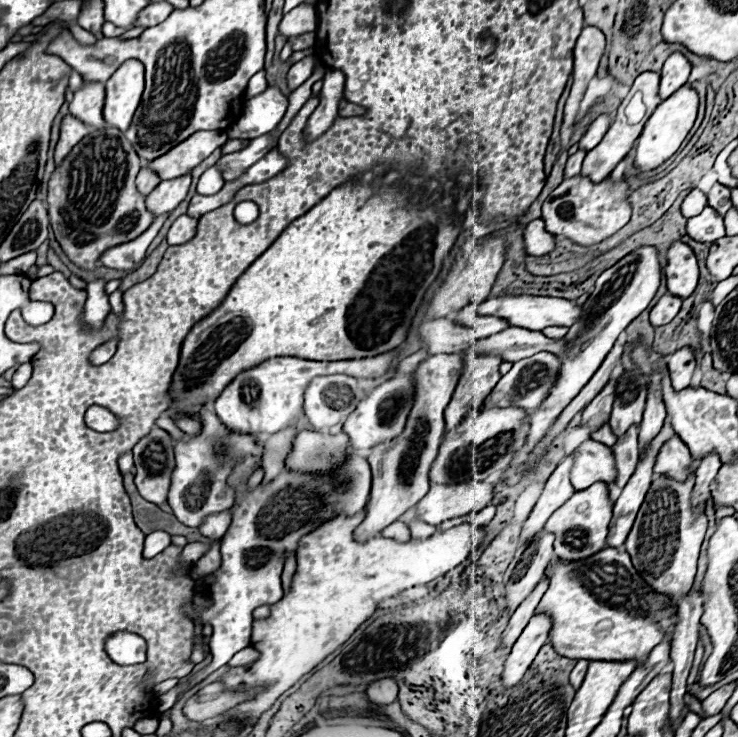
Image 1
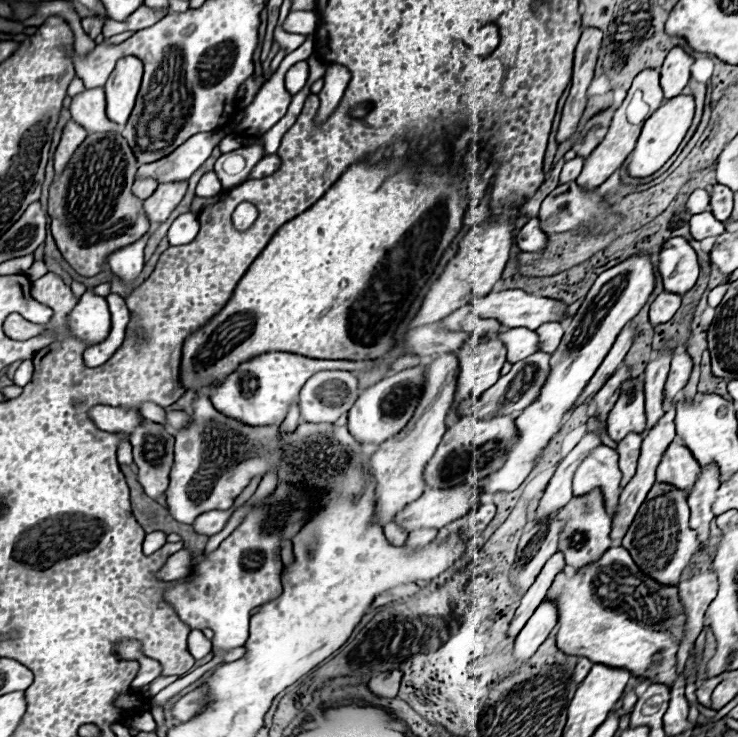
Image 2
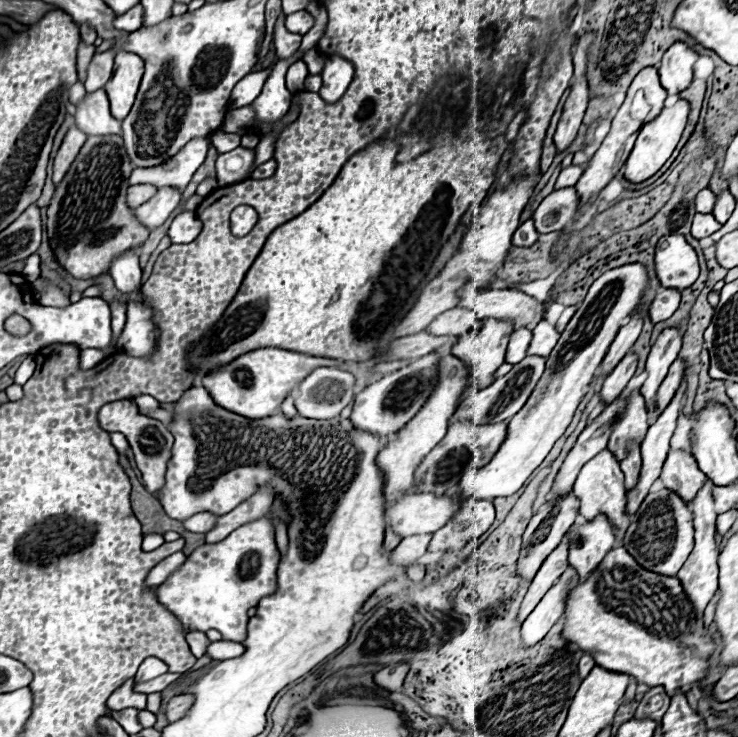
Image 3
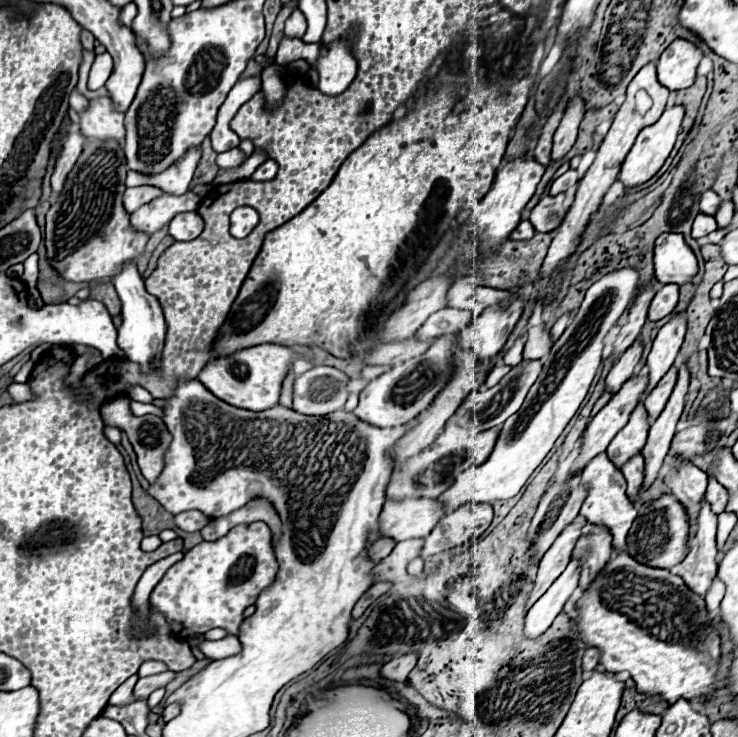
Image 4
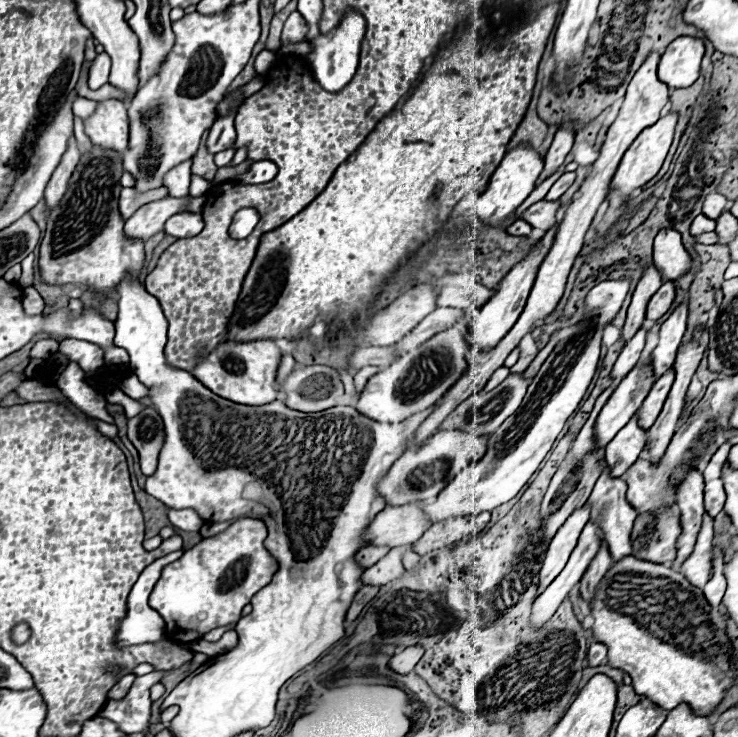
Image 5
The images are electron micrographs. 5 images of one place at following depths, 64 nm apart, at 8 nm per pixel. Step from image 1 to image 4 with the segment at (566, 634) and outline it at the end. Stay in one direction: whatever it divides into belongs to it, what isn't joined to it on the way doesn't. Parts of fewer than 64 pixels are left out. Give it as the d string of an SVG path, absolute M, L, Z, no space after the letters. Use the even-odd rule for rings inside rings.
M618 552L614 554L608 564L604 566L604 570L594 578L594 582L588 586L588 590L584 590L582 598L576 604L576 618L574 618L574 630L578 632L580 640L584 640L584 644L588 648L598 648L600 650L600 664L606 668L606 672L628 672L630 678L636 682L636 690L642 694L660 694L662 700L666 700L668 704L674 704L678 698L698 698L698 700L706 700L712 696L714 692L714 674L718 670L718 660L720 660L720 632L718 628L714 628L708 622L708 614L706 614L706 606L704 600L700 596L696 596L692 590L686 588L686 584L680 580L680 576L668 572L668 570L658 570L658 568L648 568L636 560L632 560L632 556L628 556L626 552Z

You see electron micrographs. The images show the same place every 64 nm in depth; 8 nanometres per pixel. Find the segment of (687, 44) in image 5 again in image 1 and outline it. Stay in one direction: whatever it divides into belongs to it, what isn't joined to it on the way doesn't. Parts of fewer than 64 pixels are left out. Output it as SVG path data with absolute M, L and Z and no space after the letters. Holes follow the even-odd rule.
M674 52L668 56L668 60L662 66L662 80L660 80L660 98L662 100L672 96L678 88L684 86L684 82L688 82L690 68L692 66L684 54Z

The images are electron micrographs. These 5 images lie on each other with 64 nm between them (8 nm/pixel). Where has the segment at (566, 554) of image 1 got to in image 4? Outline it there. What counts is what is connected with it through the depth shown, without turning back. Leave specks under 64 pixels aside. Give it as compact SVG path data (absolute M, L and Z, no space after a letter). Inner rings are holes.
M592 526L588 534L582 534L576 542L576 556L582 560L580 570L580 588L586 590L588 584L596 578L600 568L610 558L612 552L612 534L604 526Z

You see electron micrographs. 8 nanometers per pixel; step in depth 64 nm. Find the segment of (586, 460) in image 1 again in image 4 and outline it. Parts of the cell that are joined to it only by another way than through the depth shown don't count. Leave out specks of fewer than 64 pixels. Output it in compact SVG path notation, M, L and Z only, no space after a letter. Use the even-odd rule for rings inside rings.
M602 452L600 456L592 458L588 462L588 466L582 470L582 476L580 476L580 482L582 486L586 488L588 496L580 508L580 516L586 518L586 522L590 524L600 524L600 526L606 526L612 536L614 536L614 550L620 552L624 550L626 546L626 534L636 518L636 508L630 504L628 496L626 496L626 480L622 476L622 472L612 464L612 460L608 458L606 452Z

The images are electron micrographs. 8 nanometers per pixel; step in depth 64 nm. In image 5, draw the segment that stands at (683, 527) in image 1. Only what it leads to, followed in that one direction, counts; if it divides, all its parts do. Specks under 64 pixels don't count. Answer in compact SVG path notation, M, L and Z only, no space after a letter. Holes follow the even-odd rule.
M662 504L656 512L638 514L630 534L632 556L654 564L670 564L676 558L676 540L680 534L680 514L672 504Z

